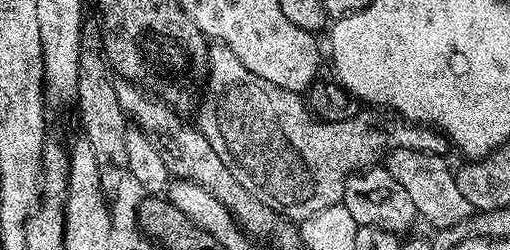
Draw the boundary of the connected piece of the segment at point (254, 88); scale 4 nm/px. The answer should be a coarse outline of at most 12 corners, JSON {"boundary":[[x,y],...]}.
{"boundary":[[210,47],[199,133],[288,220],[388,153],[380,119],[314,118]]}

